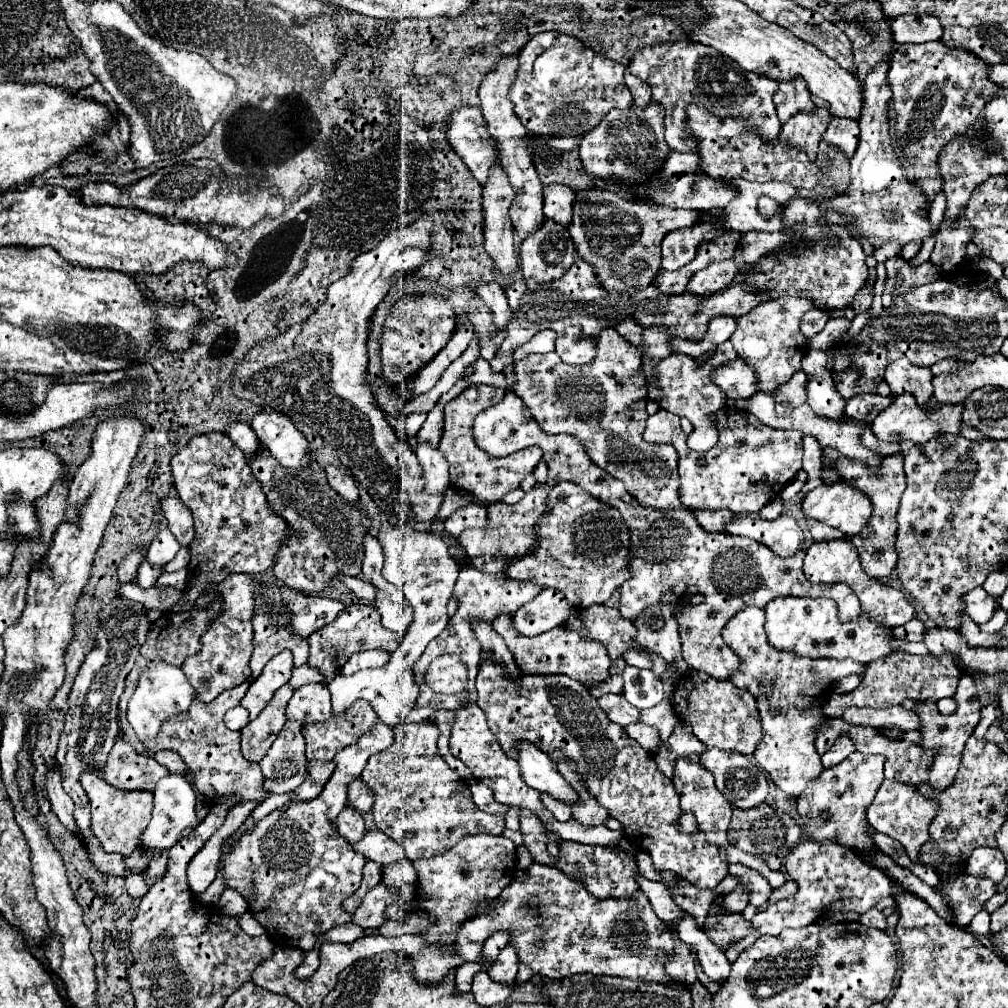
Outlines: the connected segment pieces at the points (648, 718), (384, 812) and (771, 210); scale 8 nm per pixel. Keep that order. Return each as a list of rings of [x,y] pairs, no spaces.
[[[667,699],[661,705],[653,707],[653,709],[641,711],[639,721],[657,729],[657,733],[659,733],[659,747],[657,747],[657,751],[665,745],[667,737],[671,737],[671,729],[675,729],[675,725],[677,725],[677,717],[675,717],[675,713],[673,713],[673,709],[671,709]]]
[[[427,719],[421,723],[407,723],[399,725],[395,729],[395,737],[391,747],[387,747],[381,753],[375,753],[369,757],[361,777],[369,785],[369,789],[375,793],[373,803],[373,817],[377,829],[381,829],[385,835],[393,837],[401,845],[405,845],[405,855],[415,861],[419,857],[433,857],[435,853],[445,853],[451,849],[463,835],[475,835],[475,833],[493,833],[501,835],[505,829],[505,821],[499,813],[483,813],[473,801],[469,785],[453,773],[443,757],[437,751],[437,737],[439,727],[427,725]]]
[[[762,196],[758,200],[758,211],[765,219],[771,219],[779,211],[779,203],[771,197]]]

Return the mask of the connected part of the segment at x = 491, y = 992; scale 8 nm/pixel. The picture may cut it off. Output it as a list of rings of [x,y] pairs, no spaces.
[[[479,971],[475,977],[473,977],[473,995],[475,995],[475,1001],[483,1007],[493,1007],[501,1001],[505,1001],[513,991],[515,991],[517,983],[511,983],[511,985],[499,985],[497,981],[491,981],[491,977],[485,973],[485,971]]]

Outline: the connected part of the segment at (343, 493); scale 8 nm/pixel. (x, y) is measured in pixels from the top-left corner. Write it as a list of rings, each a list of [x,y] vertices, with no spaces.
[[[327,467],[325,469],[325,475],[327,475],[327,481],[329,485],[339,493],[339,497],[349,505],[357,507],[359,505],[359,491],[357,491],[357,485],[353,481],[353,477],[349,477],[347,473],[335,469],[335,467]]]

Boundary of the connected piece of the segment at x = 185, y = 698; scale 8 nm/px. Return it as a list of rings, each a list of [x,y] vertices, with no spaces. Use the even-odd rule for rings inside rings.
[[[155,661],[139,677],[137,689],[135,689],[133,697],[129,699],[127,719],[129,719],[131,727],[135,729],[135,733],[137,733],[137,739],[141,743],[147,743],[151,737],[157,737],[163,721],[175,717],[177,713],[185,713],[195,699],[197,699],[197,693],[193,689],[193,685],[187,681],[181,667],[167,665],[163,661]]]

